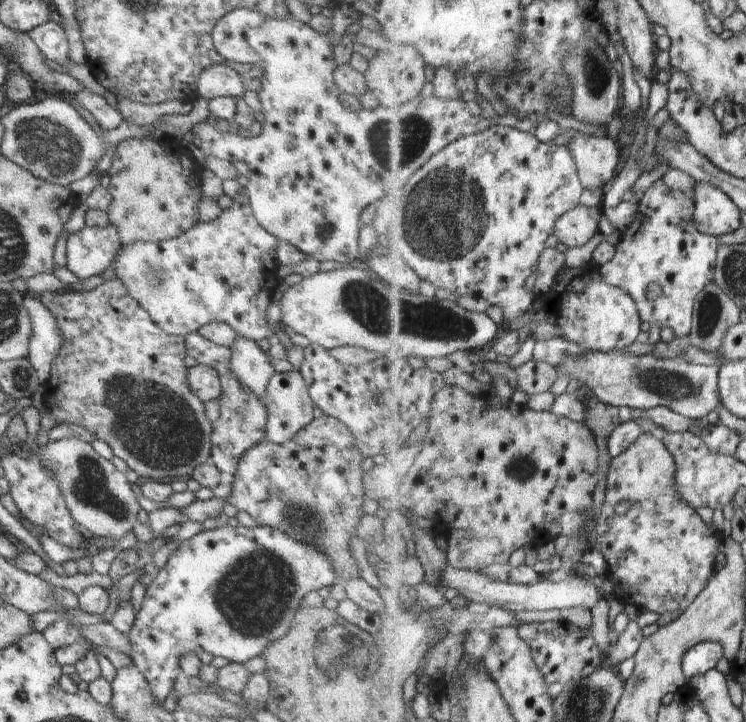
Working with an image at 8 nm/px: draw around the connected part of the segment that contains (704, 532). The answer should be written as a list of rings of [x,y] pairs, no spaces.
[[[644,433],[638,442],[613,460],[606,502],[593,542],[593,547],[603,553],[608,570],[614,575],[612,580],[622,582],[624,592],[618,594],[622,596],[622,601],[659,615],[690,609],[710,582],[714,568],[719,570],[722,565],[720,539],[723,534],[713,524],[707,524],[694,506],[682,498],[683,491],[677,487],[678,472],[675,454],[672,454],[667,443],[652,433]]]

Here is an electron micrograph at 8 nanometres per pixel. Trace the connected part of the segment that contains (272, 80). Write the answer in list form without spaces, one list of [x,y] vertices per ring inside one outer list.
[[[236,8],[218,20],[211,38],[214,50],[228,62],[253,64],[264,70],[260,78],[261,90],[256,92],[264,114],[262,131],[257,136],[244,138],[236,133],[223,133],[205,121],[186,132],[183,140],[192,142],[205,156],[214,156],[228,164],[240,160],[248,164],[245,175],[248,184],[244,188],[256,222],[271,236],[287,241],[305,257],[318,262],[331,260],[356,265],[361,212],[394,189],[402,190],[441,150],[463,136],[478,133],[485,126],[484,120],[472,114],[462,99],[420,98],[404,106],[377,105],[374,109],[348,110],[340,103],[341,91],[333,80],[334,44],[327,35],[317,34],[291,13],[288,18],[272,18],[258,10]]]

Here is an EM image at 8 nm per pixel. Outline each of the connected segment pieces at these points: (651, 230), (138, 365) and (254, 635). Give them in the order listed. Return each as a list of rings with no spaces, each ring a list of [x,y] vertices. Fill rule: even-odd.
[[[659,180],[649,188],[638,204],[639,212],[634,224],[624,230],[623,239],[616,246],[614,258],[600,266],[601,275],[608,284],[628,290],[636,299],[644,321],[658,322],[659,326],[671,327],[676,336],[690,338],[696,299],[715,280],[721,237],[704,234],[695,219],[695,199],[688,197],[682,190],[668,188],[664,180]],[[650,284],[660,284],[663,288],[663,293],[655,301],[648,298],[647,288],[650,288]]]
[[[112,276],[92,290],[42,296],[24,293],[24,296],[41,300],[50,314],[54,314],[62,336],[62,348],[58,360],[52,364],[43,394],[44,406],[50,410],[55,426],[70,423],[85,428],[96,440],[108,444],[114,457],[124,460],[136,475],[154,481],[184,478],[196,466],[211,463],[213,422],[206,416],[204,404],[188,386],[184,340],[164,332],[144,306],[128,294],[120,278]]]
[[[228,525],[204,530],[181,542],[168,557],[166,566],[146,587],[142,608],[127,636],[132,646],[130,658],[142,672],[152,698],[163,704],[172,692],[174,680],[181,674],[178,664],[186,652],[198,655],[201,650],[213,657],[224,657],[229,663],[246,663],[261,656],[268,644],[280,640],[290,630],[300,600],[308,592],[337,583],[332,562],[324,552],[292,540],[282,530],[261,525],[254,528]]]

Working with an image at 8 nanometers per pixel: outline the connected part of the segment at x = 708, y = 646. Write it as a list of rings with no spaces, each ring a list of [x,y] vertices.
[[[703,641],[687,652],[683,669],[688,679],[696,675],[705,675],[719,668],[724,660],[724,645],[718,641]]]

